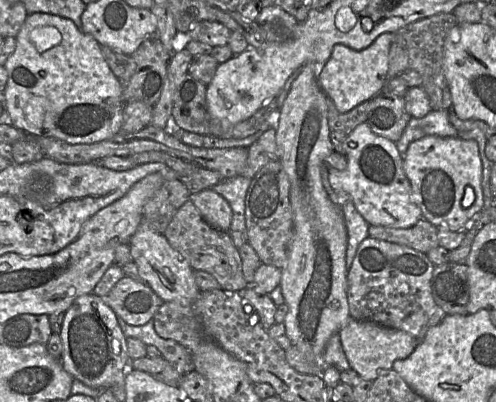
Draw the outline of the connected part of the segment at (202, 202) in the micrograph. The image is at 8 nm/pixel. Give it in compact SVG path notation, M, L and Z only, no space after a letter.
M210 188L191 194L190 199L203 219L216 229L230 230L232 209L228 201Z

